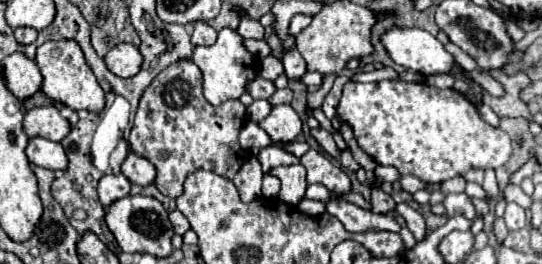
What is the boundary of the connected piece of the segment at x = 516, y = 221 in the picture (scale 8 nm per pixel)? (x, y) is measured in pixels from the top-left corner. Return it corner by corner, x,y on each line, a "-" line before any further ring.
508,203
506,205
506,213
504,213
504,221
508,225
510,231
516,231
516,229
522,229
526,227
526,215
524,215
524,209
516,203

